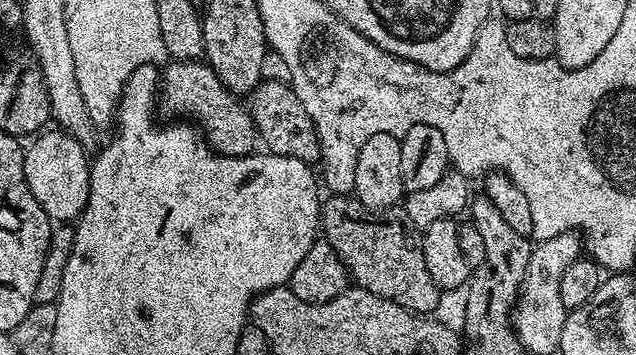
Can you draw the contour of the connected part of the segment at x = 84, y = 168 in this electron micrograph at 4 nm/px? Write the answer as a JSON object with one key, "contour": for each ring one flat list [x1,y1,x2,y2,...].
{"contour":[[58,127,40,132,31,143,31,146,23,149,23,170,25,183,33,199,37,199,41,211,45,211,45,215,51,218,52,222,74,222,82,217,83,208,89,199,91,161,88,150,84,149,83,144,71,133]]}

